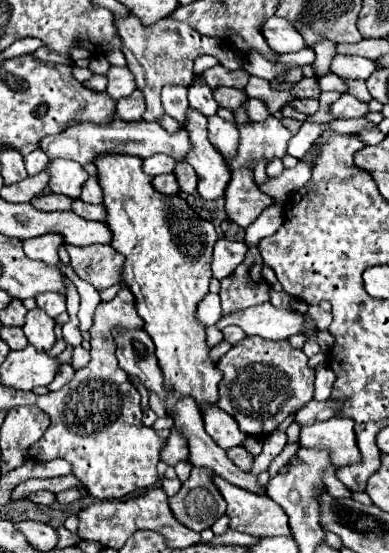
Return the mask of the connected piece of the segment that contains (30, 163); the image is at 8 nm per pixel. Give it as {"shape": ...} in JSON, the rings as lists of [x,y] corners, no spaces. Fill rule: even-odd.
{"shape":[[[36,148],[34,152],[30,152],[28,156],[24,156],[24,162],[26,162],[26,170],[28,170],[28,174],[30,176],[34,176],[34,174],[38,174],[38,172],[42,172],[46,166],[48,166],[48,156],[40,150],[40,148]]]}

